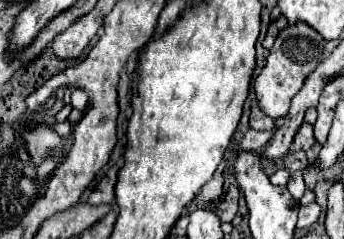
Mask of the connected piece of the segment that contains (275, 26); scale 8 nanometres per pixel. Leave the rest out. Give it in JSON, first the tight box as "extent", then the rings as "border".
{"extent":[264,17,288,49],"border":[[[278,17],[276,21],[272,21],[270,23],[270,27],[268,27],[268,35],[266,35],[266,39],[264,39],[264,49],[270,49],[272,47],[272,43],[274,43],[274,39],[276,39],[276,35],[284,29],[284,27],[288,27],[288,23],[286,23],[286,17]]]}

